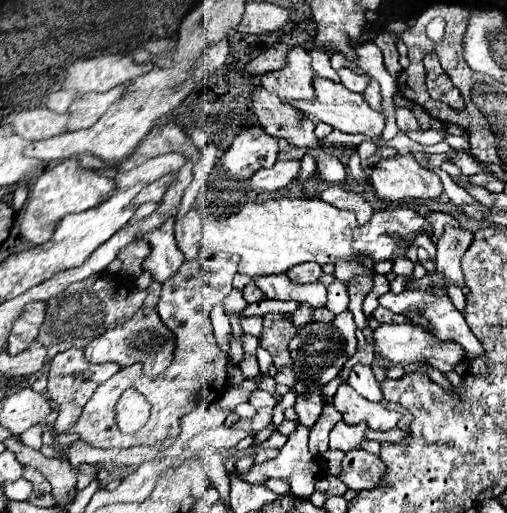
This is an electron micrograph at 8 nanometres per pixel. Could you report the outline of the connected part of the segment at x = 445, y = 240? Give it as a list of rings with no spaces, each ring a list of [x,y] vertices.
[[[447,226],[436,244],[435,271],[423,276],[421,280],[407,282],[405,290],[427,290],[433,284],[439,284],[441,288],[447,290],[445,279],[463,288],[465,282],[463,282],[463,272],[461,272],[461,258],[471,242],[473,242],[473,232],[465,228]]]

